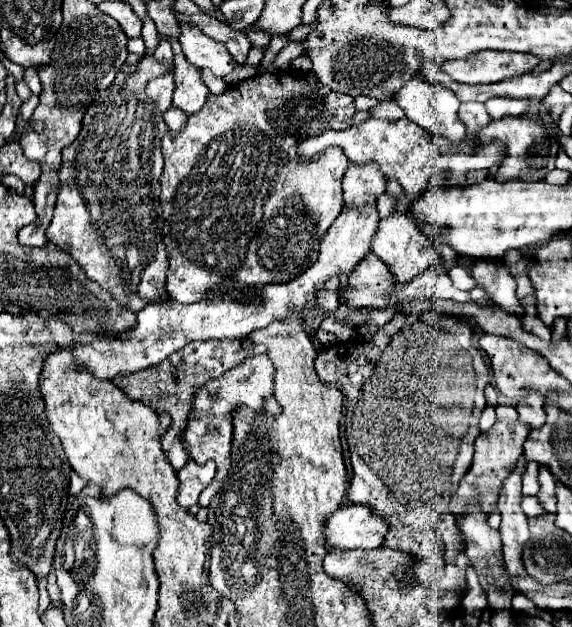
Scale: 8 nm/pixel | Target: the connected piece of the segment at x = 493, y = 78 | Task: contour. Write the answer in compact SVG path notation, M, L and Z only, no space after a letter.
M485 50L461 60L443 62L443 70L463 84L491 84L531 72L541 60L523 52Z

